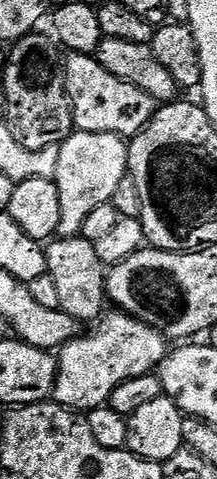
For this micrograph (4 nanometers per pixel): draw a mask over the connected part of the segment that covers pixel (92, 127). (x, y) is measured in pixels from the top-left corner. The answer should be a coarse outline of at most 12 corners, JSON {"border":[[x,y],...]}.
{"border":[[69,53],[74,127],[132,138],[156,102],[108,74],[93,55]]}

